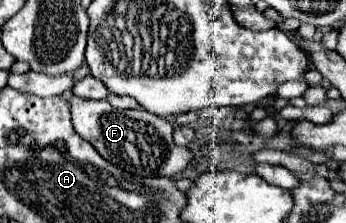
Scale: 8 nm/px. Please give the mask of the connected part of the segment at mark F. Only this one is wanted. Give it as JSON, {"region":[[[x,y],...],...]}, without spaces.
{"region":[[[75,93],[69,97],[69,105],[75,131],[85,141],[89,141],[107,161],[129,171],[131,175],[173,177],[181,173],[193,159],[191,151],[173,143],[173,127],[163,117],[157,117],[149,111],[113,113],[113,107],[107,99],[81,99]]]}

